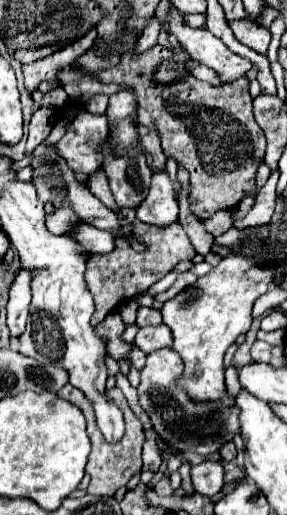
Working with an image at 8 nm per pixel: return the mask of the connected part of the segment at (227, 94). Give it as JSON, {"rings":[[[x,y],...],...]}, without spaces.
{"rings":[[[156,44],[142,54],[136,54],[136,46],[132,46],[122,52],[122,58],[114,68],[98,70],[94,72],[94,76],[104,84],[118,82],[134,86],[140,124],[146,128],[154,128],[160,136],[162,150],[166,152],[166,156],[174,156],[178,164],[188,168],[192,186],[190,208],[198,218],[206,220],[218,210],[232,210],[244,196],[256,194],[256,172],[266,152],[266,138],[262,128],[254,120],[252,98],[244,86],[244,80],[224,84],[222,88],[214,88],[208,82],[200,82],[194,76],[190,76],[190,80],[182,80],[182,84],[172,84],[172,88],[154,88],[154,84],[150,84],[150,72],[154,72],[154,64],[158,64],[158,60],[166,60],[166,56],[170,56],[170,48],[162,44]]]}

